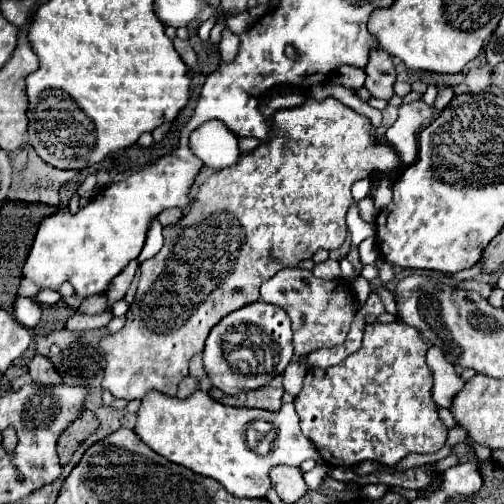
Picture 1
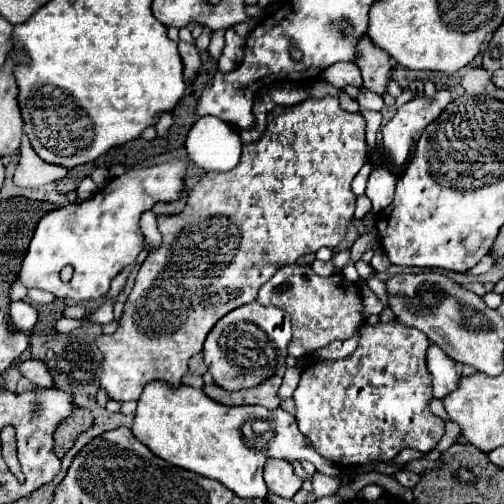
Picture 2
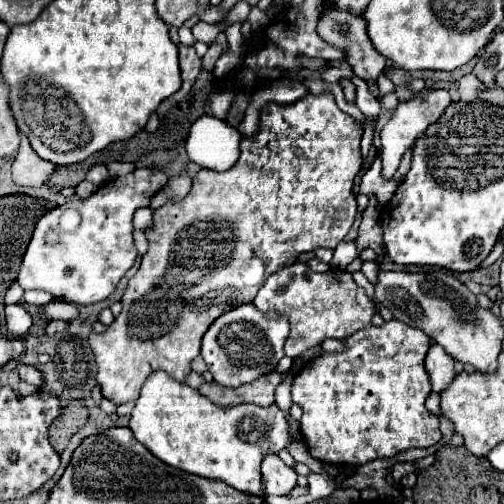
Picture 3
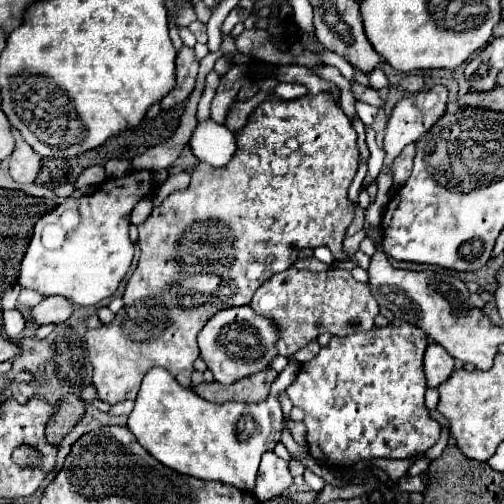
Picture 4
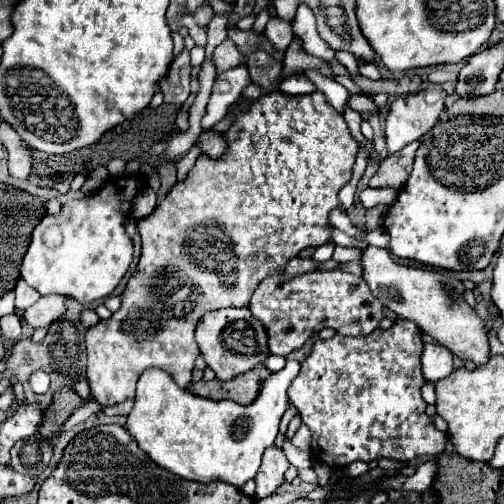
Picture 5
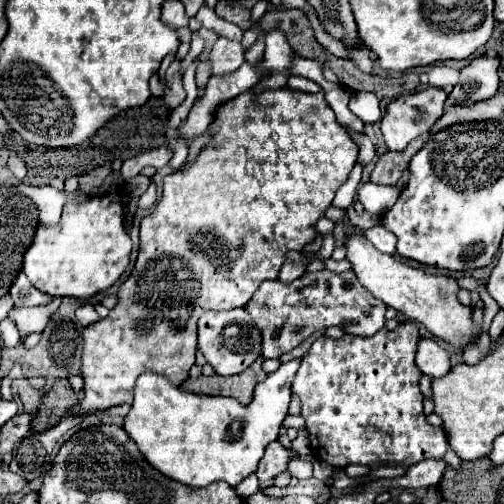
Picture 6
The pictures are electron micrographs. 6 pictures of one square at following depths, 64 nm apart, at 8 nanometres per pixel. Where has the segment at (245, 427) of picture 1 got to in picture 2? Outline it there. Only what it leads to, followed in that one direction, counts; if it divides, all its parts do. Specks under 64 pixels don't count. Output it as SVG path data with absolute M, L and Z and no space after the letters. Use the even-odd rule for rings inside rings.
M164 380L148 382L134 412L132 434L162 460L218 480L242 498L268 496L262 478L262 468L268 458L310 460L318 472L340 476L338 466L314 452L312 444L308 444L298 430L296 418L284 408L266 410L262 406L222 406L204 396L202 390L184 384L170 386ZM250 444L262 444L262 448Z

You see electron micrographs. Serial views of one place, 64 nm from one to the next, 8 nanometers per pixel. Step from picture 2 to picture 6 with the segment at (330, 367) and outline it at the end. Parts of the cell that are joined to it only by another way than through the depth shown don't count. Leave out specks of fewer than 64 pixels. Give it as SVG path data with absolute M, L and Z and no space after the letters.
M402 322L396 330L382 328L374 336L346 334L340 340L322 336L308 354L302 358L302 366L292 382L292 392L300 396L302 418L310 432L312 456L334 468L346 468L350 464L406 464L412 466L426 458L444 458L448 440L442 428L434 428L426 422L422 412L422 392L418 380L422 372L414 364L416 344L420 340L418 326L414 322Z

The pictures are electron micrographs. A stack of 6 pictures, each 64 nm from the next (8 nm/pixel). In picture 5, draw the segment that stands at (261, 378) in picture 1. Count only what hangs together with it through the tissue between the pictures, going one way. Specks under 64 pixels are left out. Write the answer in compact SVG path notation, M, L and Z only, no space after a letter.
M226 308L216 312L206 312L196 328L196 342L206 364L216 372L218 380L230 380L244 374L246 370L264 364L268 356L264 326L248 312L248 308Z

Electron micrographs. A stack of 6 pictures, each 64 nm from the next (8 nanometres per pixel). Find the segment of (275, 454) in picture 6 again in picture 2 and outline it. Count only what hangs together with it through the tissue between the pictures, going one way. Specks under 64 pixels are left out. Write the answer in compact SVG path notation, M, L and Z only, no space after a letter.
M268 460L264 466L264 480L266 480L268 492L288 500L302 486L302 480L294 474L292 466L286 460Z

